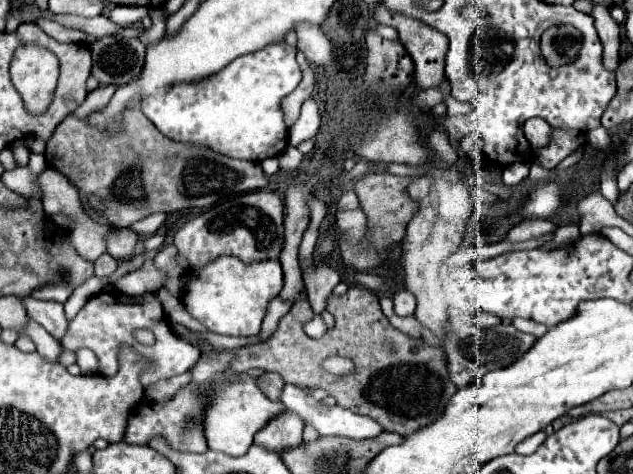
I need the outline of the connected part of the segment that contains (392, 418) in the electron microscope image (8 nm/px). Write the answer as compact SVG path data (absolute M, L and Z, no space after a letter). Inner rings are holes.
M353 287L341 297L331 295L327 309L335 317L335 327L321 339L309 339L303 333L301 303L295 303L291 311L279 321L277 331L265 343L233 351L231 369L245 373L257 367L277 373L285 383L297 387L325 389L331 397L337 399L337 405L359 415L367 415L379 421L385 431L393 431L403 437L417 431L419 427L425 427L443 413L457 387L449 379L441 347L427 347L421 341L397 331L383 315L377 295L369 289ZM333 355L349 357L355 363L355 373L347 377L333 377L323 371L321 363Z

